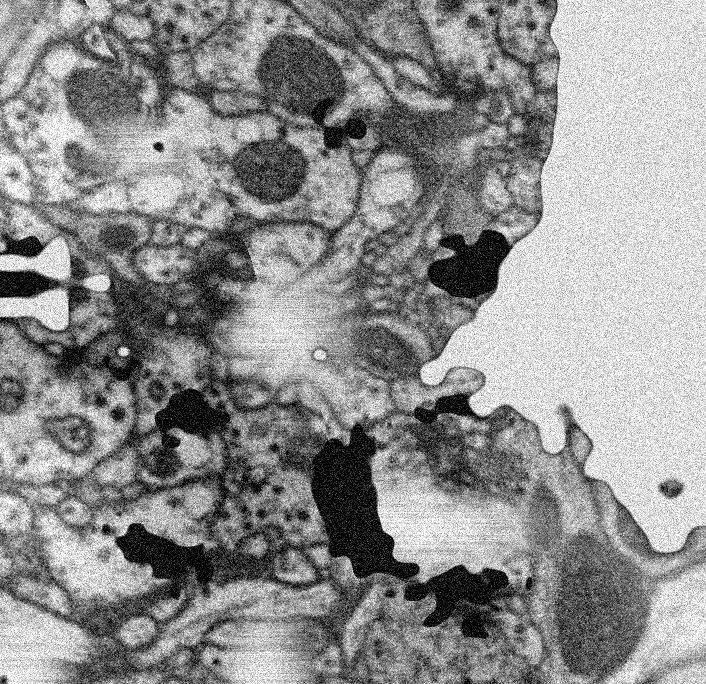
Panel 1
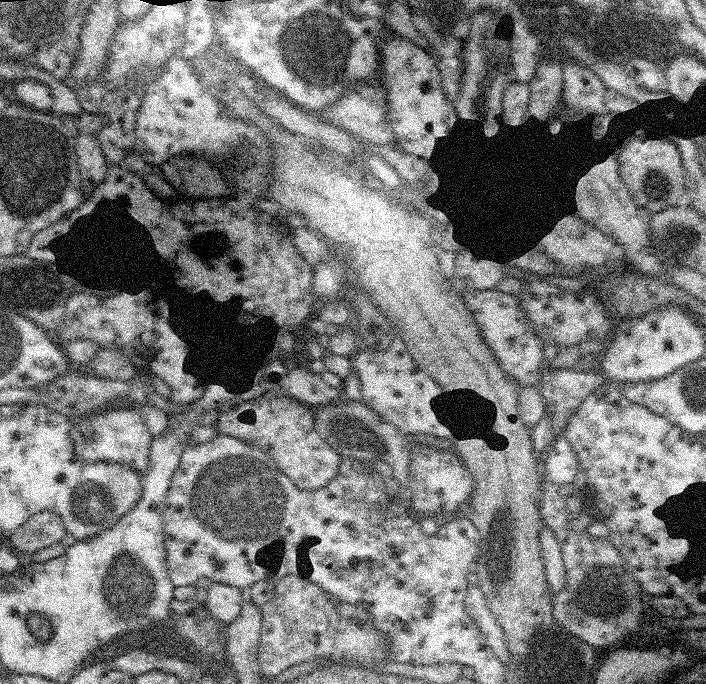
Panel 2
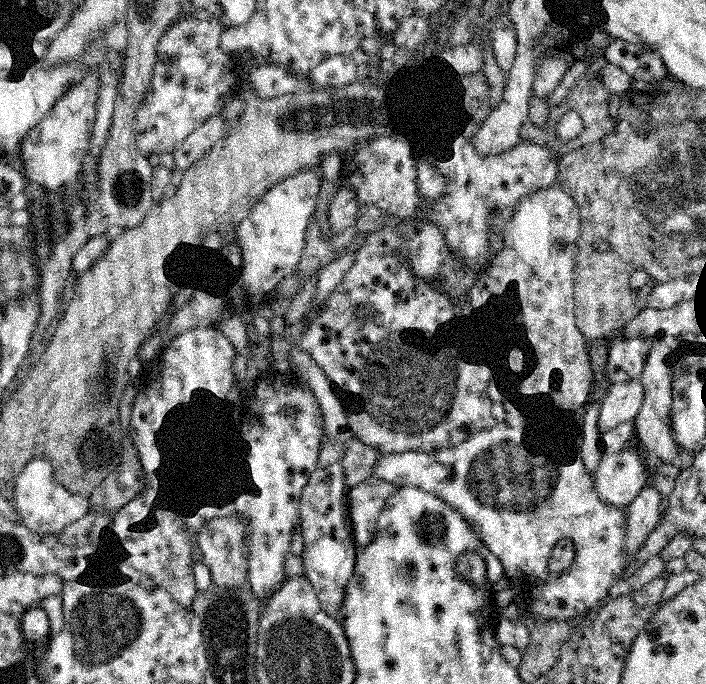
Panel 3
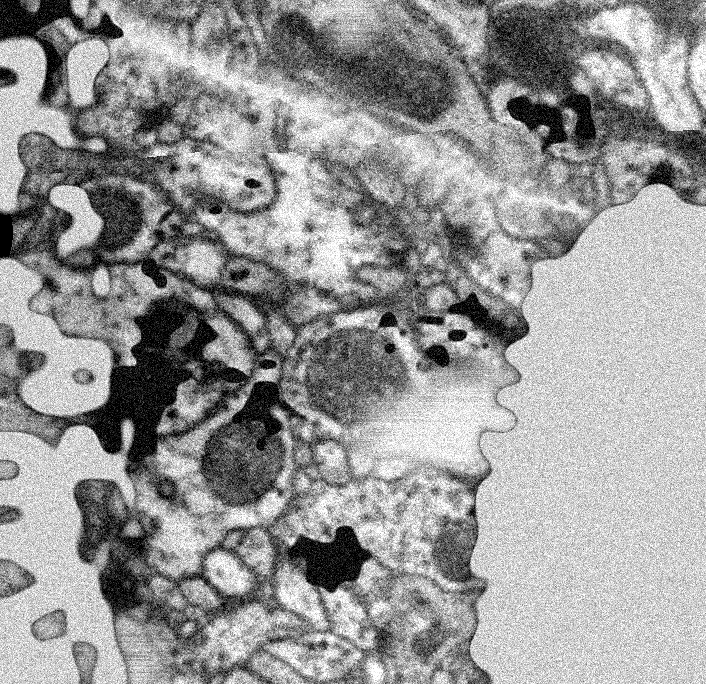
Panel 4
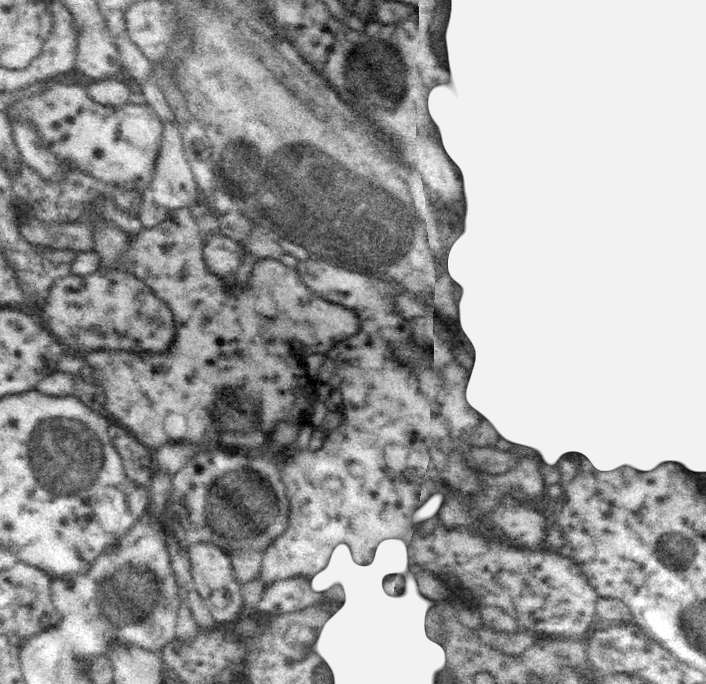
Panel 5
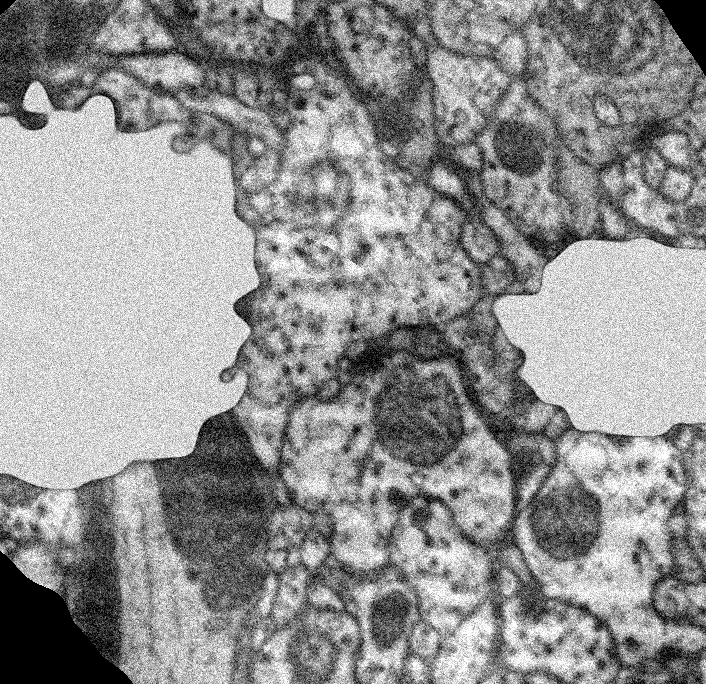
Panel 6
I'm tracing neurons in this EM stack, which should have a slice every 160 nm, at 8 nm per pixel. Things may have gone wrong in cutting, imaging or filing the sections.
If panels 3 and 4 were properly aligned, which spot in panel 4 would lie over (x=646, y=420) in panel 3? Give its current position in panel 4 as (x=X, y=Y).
(x=267, y=600)

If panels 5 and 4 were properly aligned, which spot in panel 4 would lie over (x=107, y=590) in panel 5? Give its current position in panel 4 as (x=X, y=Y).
(x=223, y=461)

